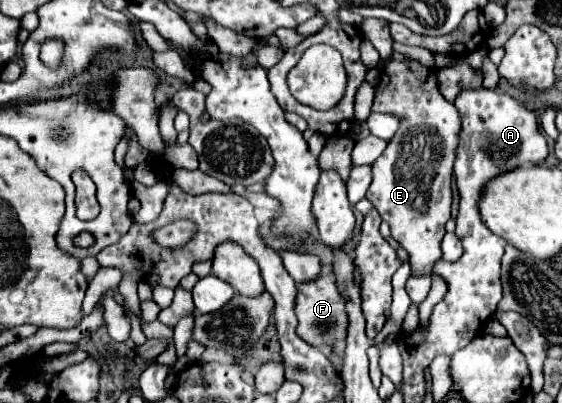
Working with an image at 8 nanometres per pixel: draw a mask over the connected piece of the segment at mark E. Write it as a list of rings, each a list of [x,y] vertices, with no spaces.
[[[403,58],[403,60],[391,60],[387,64],[387,68],[383,68],[381,76],[379,76],[379,84],[375,86],[375,102],[373,102],[373,112],[385,112],[385,114],[393,114],[401,120],[395,136],[389,140],[385,152],[373,162],[373,182],[367,190],[367,200],[379,210],[381,218],[389,222],[391,226],[391,236],[409,252],[409,264],[411,264],[411,270],[413,270],[413,276],[421,276],[421,274],[427,274],[431,272],[431,266],[441,258],[441,240],[445,236],[445,224],[447,220],[451,218],[451,178],[453,178],[453,162],[455,162],[455,146],[459,146],[459,112],[455,110],[455,104],[447,102],[441,94],[439,94],[439,84],[437,84],[437,78],[435,78],[435,70],[429,68],[429,66],[423,66],[419,60],[411,60],[411,58]]]

